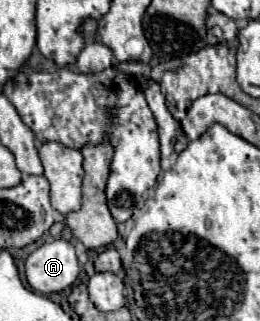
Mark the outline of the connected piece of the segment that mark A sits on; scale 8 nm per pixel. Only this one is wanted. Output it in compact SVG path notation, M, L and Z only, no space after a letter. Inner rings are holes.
M52 239L32 251L26 259L28 285L44 295L64 291L80 273L74 247L64 239Z

